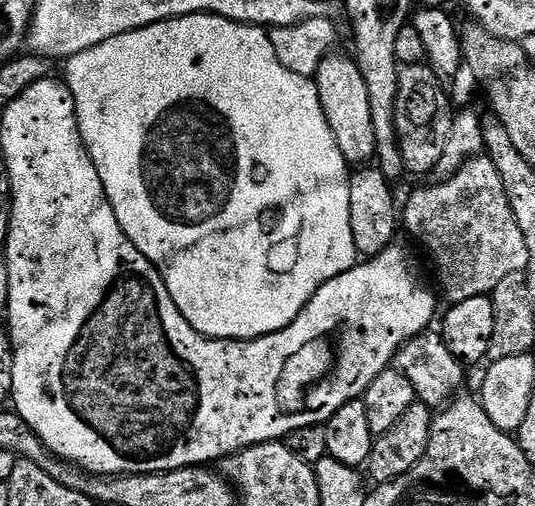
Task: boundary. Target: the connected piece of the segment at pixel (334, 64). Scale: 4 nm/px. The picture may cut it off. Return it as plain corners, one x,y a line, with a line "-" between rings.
328,55
323,58
317,72
317,84
319,86
319,98
323,103
323,110
327,115
327,121
331,124
331,130
335,138
343,146
343,153
348,162
367,163
376,156
375,120
373,119
373,107
369,103
369,83
365,81
365,75
361,75
358,60
347,57
335,57

